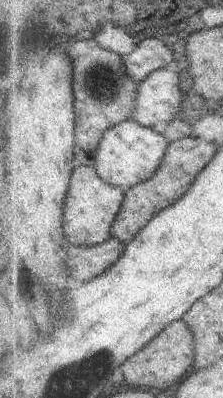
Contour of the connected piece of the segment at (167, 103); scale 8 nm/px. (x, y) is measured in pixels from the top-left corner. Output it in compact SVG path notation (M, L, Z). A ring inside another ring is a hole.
M154 71L138 85L136 109L132 113L132 120L146 127L152 127L160 121L168 123L186 115L184 109L190 109L186 101L178 73Z

